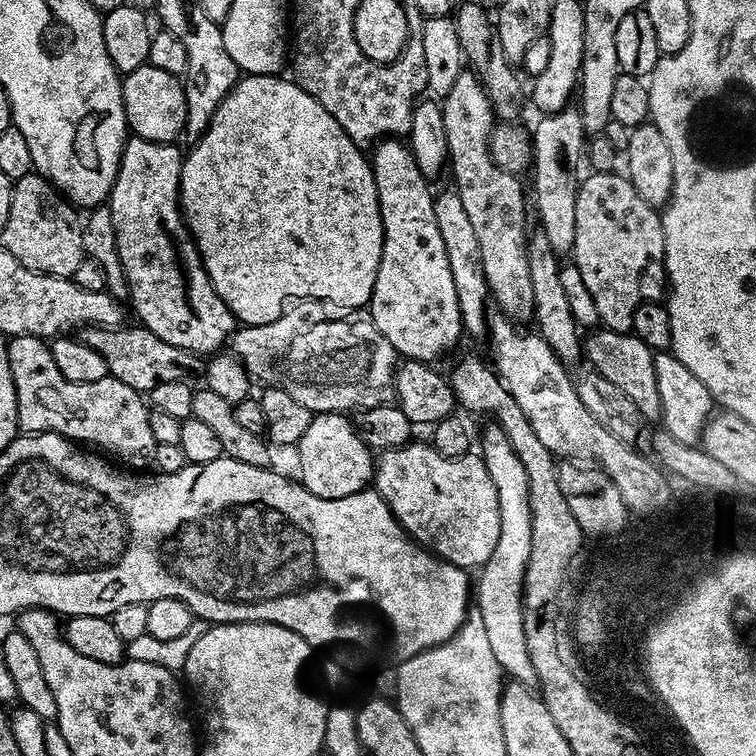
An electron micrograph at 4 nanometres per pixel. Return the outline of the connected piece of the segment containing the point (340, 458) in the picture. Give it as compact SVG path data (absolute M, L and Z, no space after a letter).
M317 412L302 434L299 483L310 494L327 500L346 498L365 491L374 480L374 452L356 431L356 425L343 412Z

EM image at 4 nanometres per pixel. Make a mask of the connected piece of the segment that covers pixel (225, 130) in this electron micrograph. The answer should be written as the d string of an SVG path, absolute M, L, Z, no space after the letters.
M280 74L245 75L236 81L229 93L222 98L218 108L214 110L208 129L201 134L196 144L187 149L182 166L180 210L184 214L184 222L188 225L189 234L196 241L196 249L200 252L204 269L208 277L212 279L218 298L226 302L228 309L244 326L250 324L262 326L274 322L286 311L286 305L289 302L301 300L329 300L338 302L338 306L365 307L371 301L374 282L378 278L378 266L382 262L384 227L378 206L378 190L369 157L347 136L342 126L314 97L300 88L292 78L283 80L284 78Z

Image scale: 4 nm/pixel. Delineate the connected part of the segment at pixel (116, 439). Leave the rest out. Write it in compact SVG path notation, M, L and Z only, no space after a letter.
M38 336L11 337L8 340L8 361L10 375L14 378L14 394L18 394L18 422L21 433L53 432L67 440L77 441L105 453L117 452L121 460L119 463L132 470L148 470L155 465L157 442L151 433L149 405L145 397L126 386L126 382L118 382L118 378L113 376L98 378L98 382L70 382L70 378L66 378L62 370L58 370L49 341Z

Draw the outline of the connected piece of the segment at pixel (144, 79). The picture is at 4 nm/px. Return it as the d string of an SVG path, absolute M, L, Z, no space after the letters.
M147 63L138 70L127 73L123 77L120 89L128 131L131 135L163 144L181 139L184 124L187 122L186 94L181 77L166 74L166 70L158 70L158 66Z

